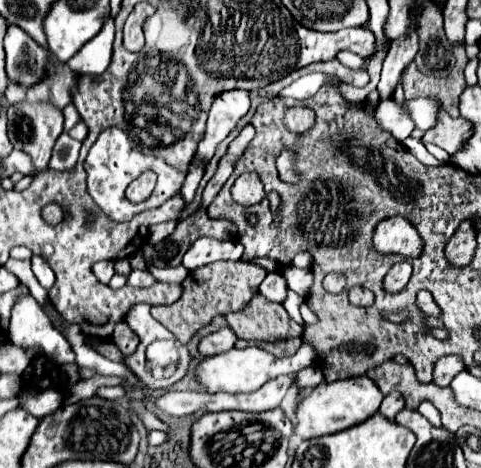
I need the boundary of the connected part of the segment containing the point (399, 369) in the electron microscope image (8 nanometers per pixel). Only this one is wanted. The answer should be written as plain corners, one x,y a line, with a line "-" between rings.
385,361
377,369
367,371
367,377
379,387
383,395
389,395
391,391
399,391
405,397
407,409
417,409
421,401
431,401
443,415
443,427
447,429
447,419
453,419
453,393
449,387
439,387
435,383
419,383
415,377
415,371
409,363
399,365
395,361

